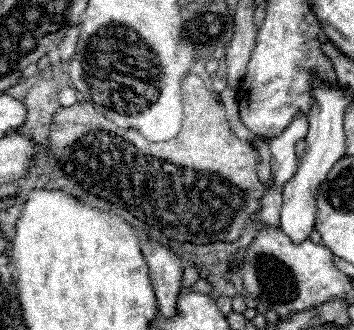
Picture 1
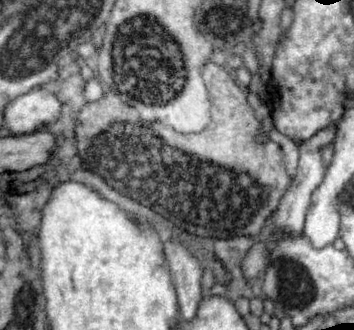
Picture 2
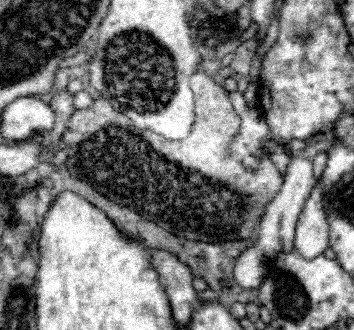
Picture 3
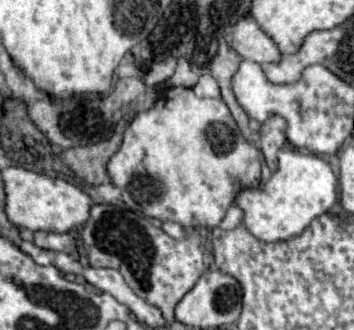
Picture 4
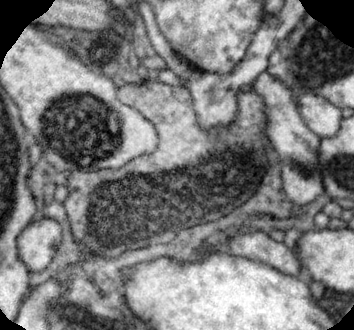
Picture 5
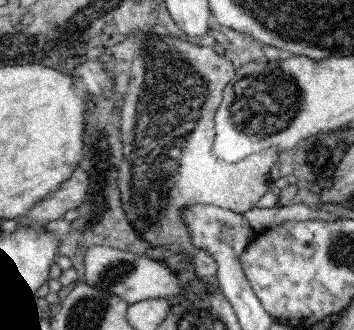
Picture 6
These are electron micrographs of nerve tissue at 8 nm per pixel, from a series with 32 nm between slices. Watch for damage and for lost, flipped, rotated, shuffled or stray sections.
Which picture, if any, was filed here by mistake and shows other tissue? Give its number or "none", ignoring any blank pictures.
4

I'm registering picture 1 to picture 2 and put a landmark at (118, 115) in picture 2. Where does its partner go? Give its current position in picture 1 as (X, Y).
(91, 123)

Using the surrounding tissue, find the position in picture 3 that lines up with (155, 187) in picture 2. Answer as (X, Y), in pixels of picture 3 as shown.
(143, 193)

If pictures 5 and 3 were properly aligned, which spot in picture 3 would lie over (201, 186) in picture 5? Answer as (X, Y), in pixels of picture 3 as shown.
(179, 197)

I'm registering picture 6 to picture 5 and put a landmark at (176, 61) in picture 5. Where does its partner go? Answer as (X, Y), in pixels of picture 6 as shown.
(274, 218)

